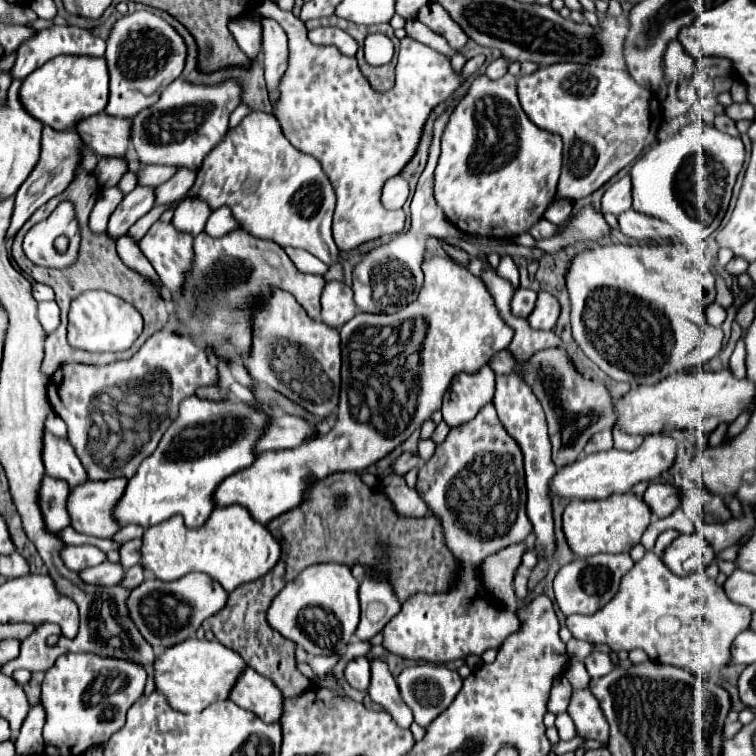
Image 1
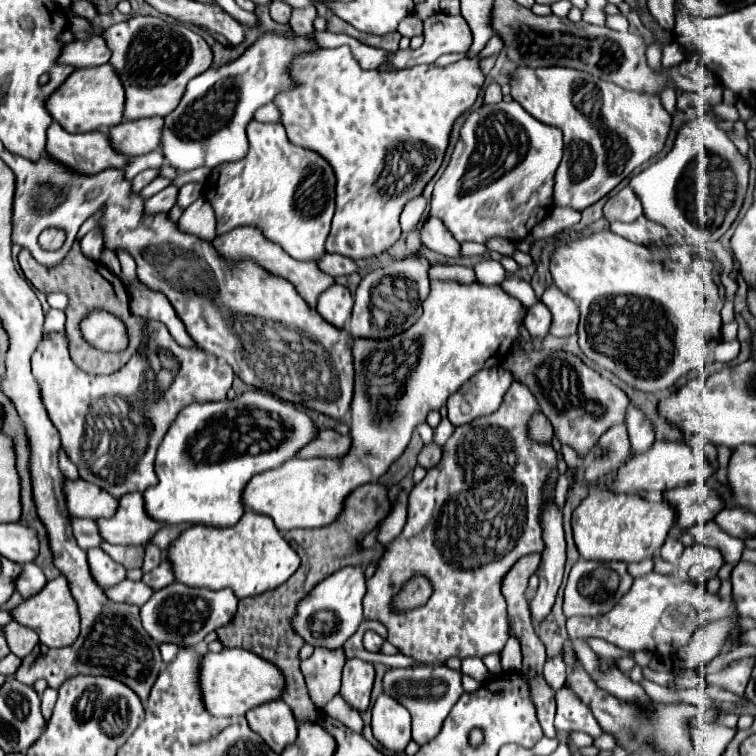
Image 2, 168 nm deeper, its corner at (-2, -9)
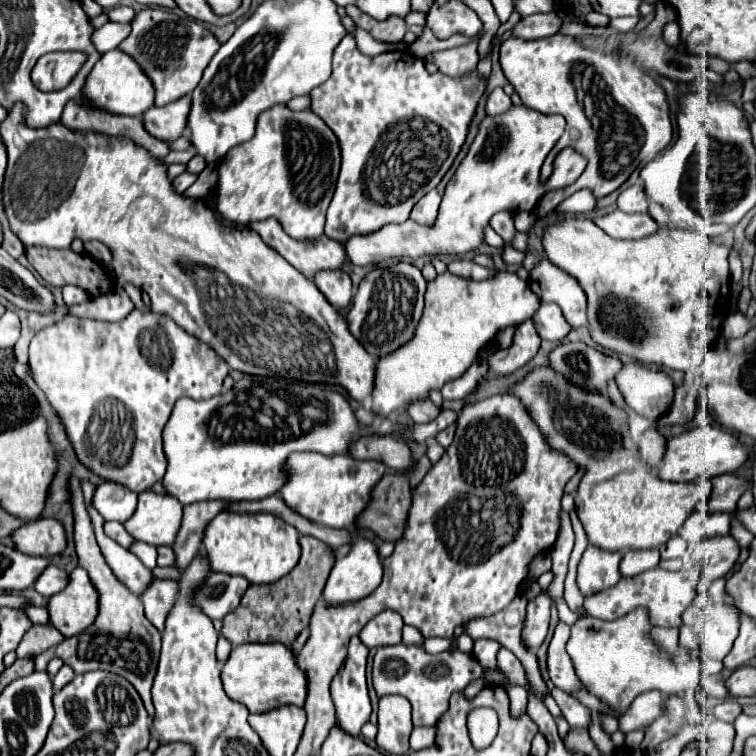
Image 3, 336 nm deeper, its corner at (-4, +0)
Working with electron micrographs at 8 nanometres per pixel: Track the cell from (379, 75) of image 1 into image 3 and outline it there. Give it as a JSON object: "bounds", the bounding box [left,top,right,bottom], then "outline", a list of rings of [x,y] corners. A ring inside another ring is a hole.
{"bounds":[345,5,407,43],"outline":[[[353,5],[345,7],[345,11],[347,11],[347,15],[355,21],[357,27],[363,27],[363,29],[369,31],[375,39],[381,39],[381,41],[385,41],[385,43],[399,43],[399,41],[405,37],[405,33],[407,33],[407,25],[405,25],[405,21],[403,21],[401,17],[389,17],[389,19],[385,19],[385,21],[375,21],[373,17],[361,13],[361,11],[359,11],[357,7],[353,7]]]}

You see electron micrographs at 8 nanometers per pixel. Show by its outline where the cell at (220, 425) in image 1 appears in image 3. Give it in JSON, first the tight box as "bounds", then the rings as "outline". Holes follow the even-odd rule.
{"bounds":[163,377,457,505],"outline":[[[245,377],[235,383],[235,387],[227,393],[215,395],[205,401],[193,401],[189,397],[183,397],[175,403],[173,413],[163,429],[163,449],[167,457],[167,471],[163,477],[163,489],[179,499],[183,505],[191,505],[197,501],[209,501],[209,499],[221,499],[221,501],[253,501],[263,499],[281,487],[283,473],[281,465],[293,451],[317,451],[325,455],[341,453],[345,455],[349,441],[353,441],[359,435],[367,433],[395,433],[401,431],[403,439],[413,439],[417,443],[427,441],[429,437],[435,437],[441,429],[455,423],[457,415],[451,409],[443,409],[431,423],[425,425],[413,425],[411,429],[403,429],[397,423],[391,423],[387,419],[379,419],[369,427],[361,427],[349,407],[349,401],[345,395],[337,391],[321,389],[319,385],[291,385],[281,383],[277,379],[263,379],[263,377]]]}

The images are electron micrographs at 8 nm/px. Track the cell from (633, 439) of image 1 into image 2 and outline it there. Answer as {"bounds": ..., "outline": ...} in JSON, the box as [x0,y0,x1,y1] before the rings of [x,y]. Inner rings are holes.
{"bounds":[625,402,655,454],"outline":[[[629,402],[629,406],[627,406],[625,422],[627,422],[627,428],[629,428],[631,448],[635,450],[635,454],[647,450],[655,442],[655,432],[653,432],[651,420],[633,402]]]}

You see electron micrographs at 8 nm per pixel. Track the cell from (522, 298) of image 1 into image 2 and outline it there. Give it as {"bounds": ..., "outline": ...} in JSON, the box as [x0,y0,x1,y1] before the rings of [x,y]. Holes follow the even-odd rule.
{"bounds":[525,302,551,338],"outline":[[[537,302],[529,308],[525,316],[525,328],[533,338],[547,338],[551,328],[551,312],[543,302]]]}

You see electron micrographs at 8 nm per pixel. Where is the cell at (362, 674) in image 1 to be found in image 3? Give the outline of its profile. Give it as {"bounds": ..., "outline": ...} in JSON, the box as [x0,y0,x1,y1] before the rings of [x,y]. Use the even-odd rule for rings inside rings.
{"bounds":[331,637,371,735],"outline":[[[353,637],[349,641],[347,659],[331,681],[331,697],[337,709],[337,723],[351,735],[359,735],[361,725],[369,721],[371,715],[365,681],[367,655],[369,649],[357,637]]]}

